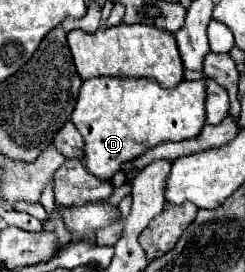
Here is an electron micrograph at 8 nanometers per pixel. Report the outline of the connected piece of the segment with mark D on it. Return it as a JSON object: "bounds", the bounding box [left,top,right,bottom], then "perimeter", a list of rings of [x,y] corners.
{"bounds":[72,78,206,180],"perimeter":[[[94,78],[82,82],[76,108],[72,112],[72,124],[84,138],[84,164],[90,174],[100,180],[112,180],[112,176],[126,164],[140,158],[150,148],[164,142],[180,142],[198,136],[206,124],[204,114],[204,82],[186,82],[182,80],[174,90],[158,88],[154,80],[112,80],[112,78]]]}

